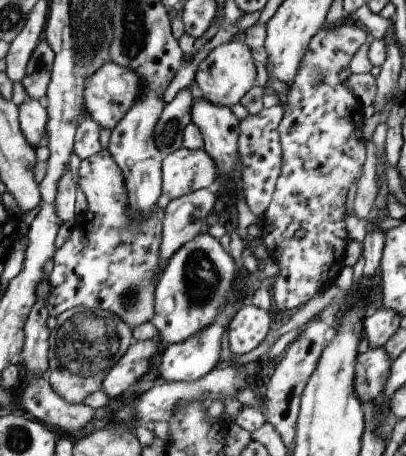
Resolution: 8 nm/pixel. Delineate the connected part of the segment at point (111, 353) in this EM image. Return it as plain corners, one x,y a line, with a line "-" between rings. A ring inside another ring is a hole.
75,307
62,312
57,317
56,327
49,332
48,376
50,386
54,391
71,404
81,404
86,396
102,389
102,380
108,376
110,370
124,356
128,348
134,343
132,329
128,324
107,311
89,311
83,307

